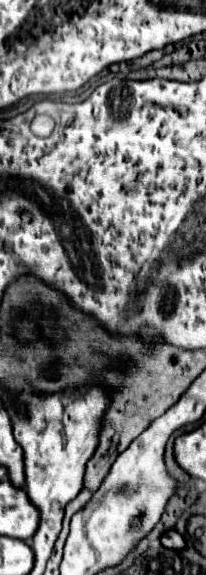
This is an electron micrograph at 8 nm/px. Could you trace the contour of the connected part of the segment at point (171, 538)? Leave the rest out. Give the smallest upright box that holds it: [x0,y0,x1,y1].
[161,529,185,549]

